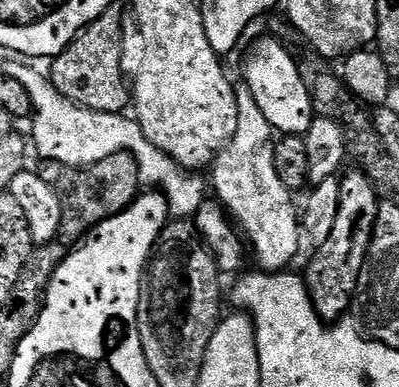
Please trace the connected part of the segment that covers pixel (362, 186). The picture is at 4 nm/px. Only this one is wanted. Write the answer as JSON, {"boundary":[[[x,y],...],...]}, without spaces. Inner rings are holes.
{"boundary":[[[359,171],[346,172],[340,178],[339,205],[335,211],[335,223],[331,233],[312,254],[309,266],[303,269],[303,280],[309,289],[309,299],[317,316],[325,323],[336,323],[346,316],[357,295],[357,276],[365,262],[365,253],[373,237],[373,225],[377,222],[379,198],[369,180]]]}

